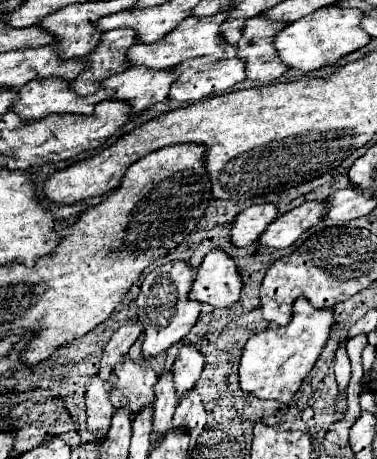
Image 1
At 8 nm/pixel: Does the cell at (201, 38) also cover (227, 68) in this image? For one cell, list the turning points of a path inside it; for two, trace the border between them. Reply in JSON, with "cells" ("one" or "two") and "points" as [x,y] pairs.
{"cells":"two","points":[[173,68],[180,65],[180,63],[184,63],[184,61],[189,61],[196,57],[210,56],[216,59],[233,59],[237,56]]}

